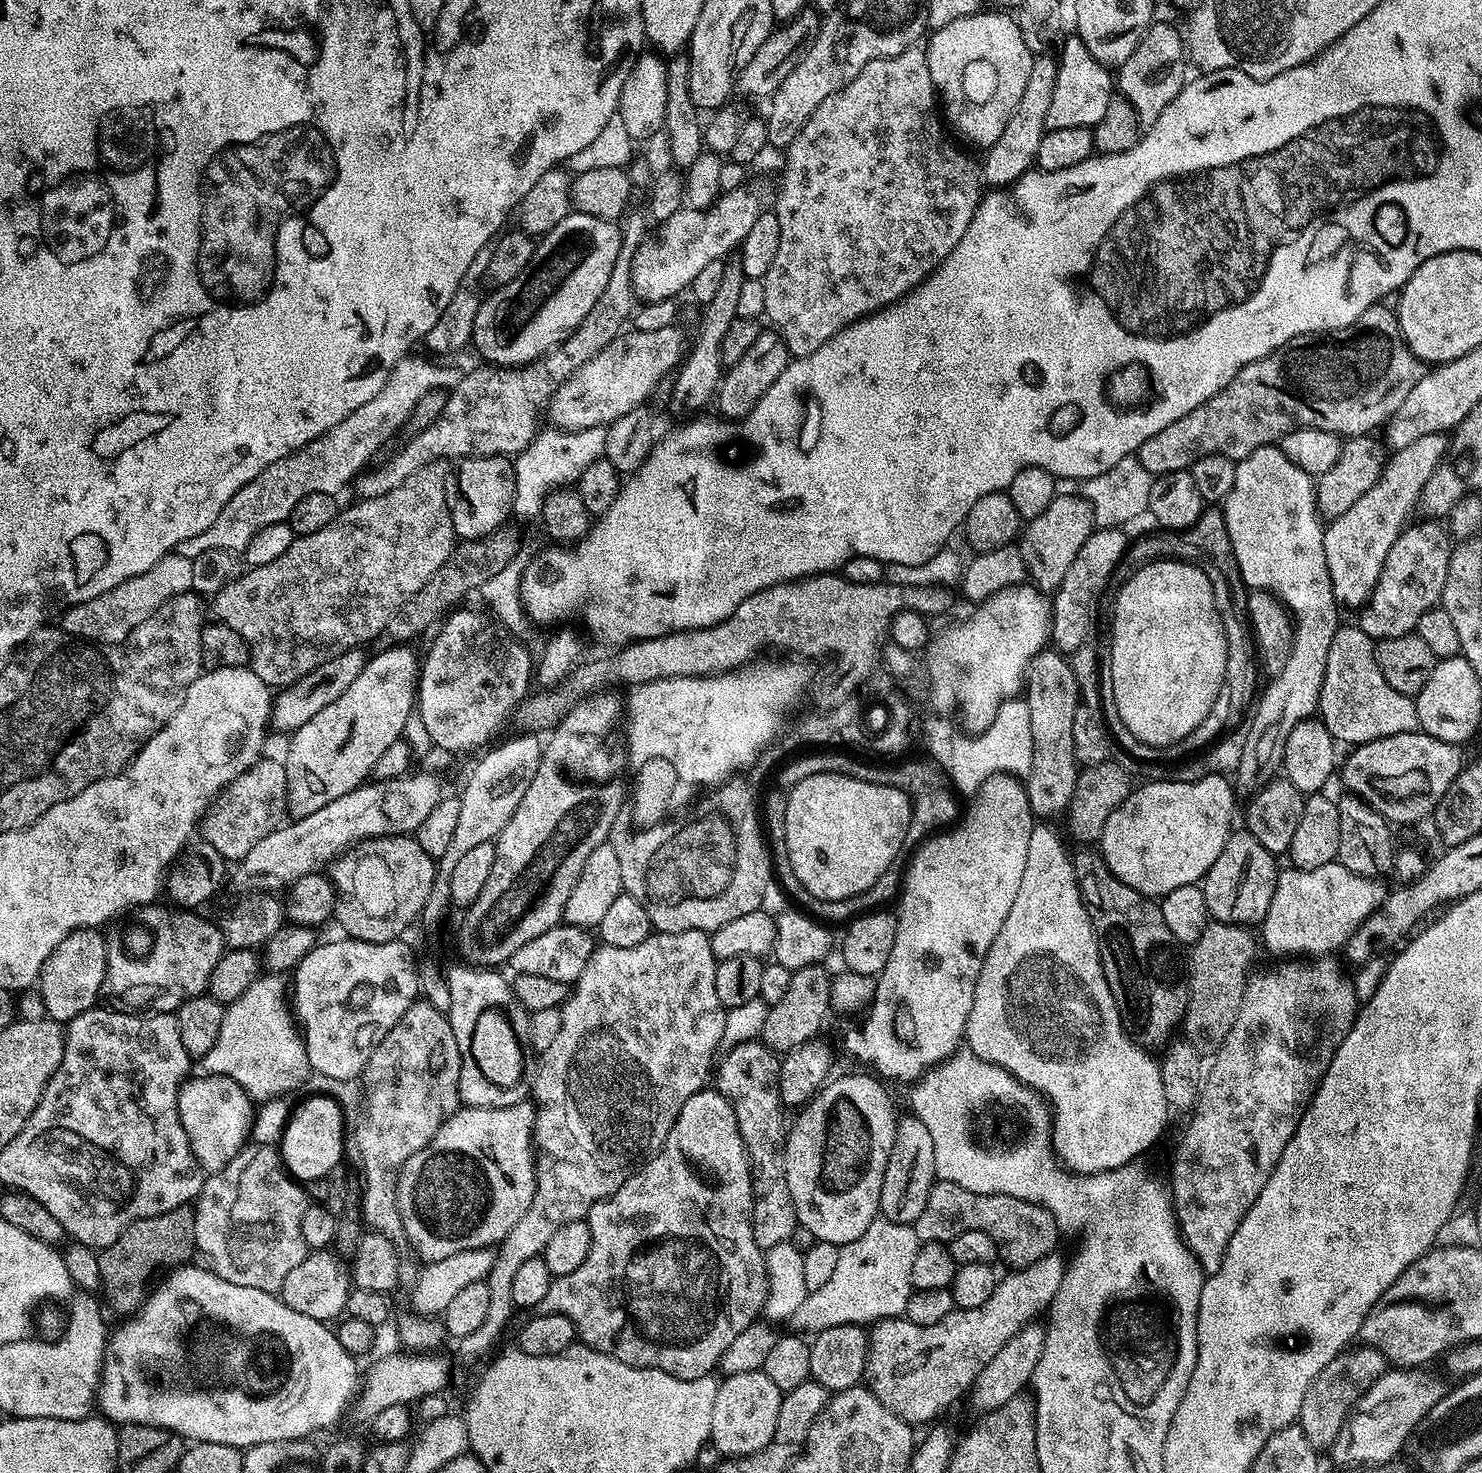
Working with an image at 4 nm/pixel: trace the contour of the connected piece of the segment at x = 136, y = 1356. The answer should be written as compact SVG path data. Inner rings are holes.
M181 1266L171 1269L159 1281L160 1289L158 1284L155 1291L145 1300L144 1307L135 1313L134 1318L129 1319L132 1321L121 1326L120 1333L116 1336L116 1344L112 1342L107 1345L98 1393L99 1411L106 1412L104 1414L109 1421L120 1420L121 1425L152 1424L155 1428L168 1428L188 1442L225 1444L239 1449L262 1442L303 1440L311 1437L313 1435L311 1432L320 1432L323 1428L330 1427L343 1414L348 1399L351 1396L353 1399L358 1392L357 1361L346 1350L342 1350L342 1342L338 1342L335 1331L323 1320L306 1318L306 1314L290 1310L290 1306L286 1306L279 1295L254 1290L250 1286L234 1286L234 1282L226 1282L226 1278L216 1275L207 1267L204 1267L205 1269L192 1267Z

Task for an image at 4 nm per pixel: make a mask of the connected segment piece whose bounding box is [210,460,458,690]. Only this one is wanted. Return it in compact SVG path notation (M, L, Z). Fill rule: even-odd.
M435 460L433 464L427 464L422 470L410 474L410 478L406 478L406 482L402 482L402 486L398 486L398 490L390 490L390 494L386 494L382 498L361 499L360 504L354 505L353 508L348 508L345 512L343 509L330 523L322 526L322 530L314 530L314 534L296 536L292 545L286 550L286 554L274 558L274 562L266 562L266 566L257 568L249 567L234 582L230 582L223 590L216 593L210 604L211 611L212 608L216 611L215 619L230 625L234 630L238 630L238 634L242 634L242 638L250 645L250 667L253 672L258 674L258 678L262 678L264 684L276 690L283 689L295 680L303 679L306 674L310 674L318 666L338 658L338 654L351 648L368 646L368 643L391 622L392 615L407 600L408 603L415 601L416 597L420 595L420 591L434 578L436 571L450 558L452 549L458 540L452 525L454 508L453 505L448 505L448 484L450 488L448 468L450 468L449 461Z

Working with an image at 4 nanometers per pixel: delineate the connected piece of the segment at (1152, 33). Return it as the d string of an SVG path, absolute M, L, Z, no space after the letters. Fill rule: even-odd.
M1153 22L1149 24L1148 31L1138 42L1134 54L1130 54L1126 63L1119 65L1119 95L1131 102L1141 121L1157 120L1166 110L1166 106L1170 106L1170 102L1174 102L1177 94L1184 89L1186 83L1184 60L1186 64L1186 40L1181 29L1179 32L1168 24Z

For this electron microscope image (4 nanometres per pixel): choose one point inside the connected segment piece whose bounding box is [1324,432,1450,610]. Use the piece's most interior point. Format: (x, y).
(1356, 544)

